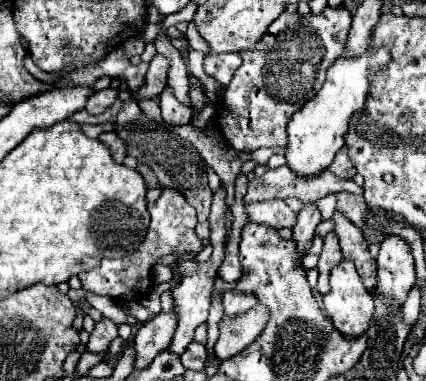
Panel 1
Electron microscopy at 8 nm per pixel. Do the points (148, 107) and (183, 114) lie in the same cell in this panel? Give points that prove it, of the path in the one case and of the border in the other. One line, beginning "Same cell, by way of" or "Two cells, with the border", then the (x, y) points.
Two cells, with the border (158, 100), (161, 109), (161, 117), (166, 125)

